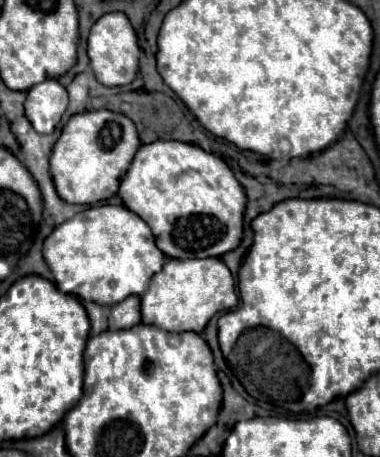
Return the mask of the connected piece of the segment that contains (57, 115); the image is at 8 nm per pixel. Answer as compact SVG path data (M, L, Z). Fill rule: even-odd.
M46 79L28 91L24 107L38 133L52 133L68 107L68 93L56 79Z

